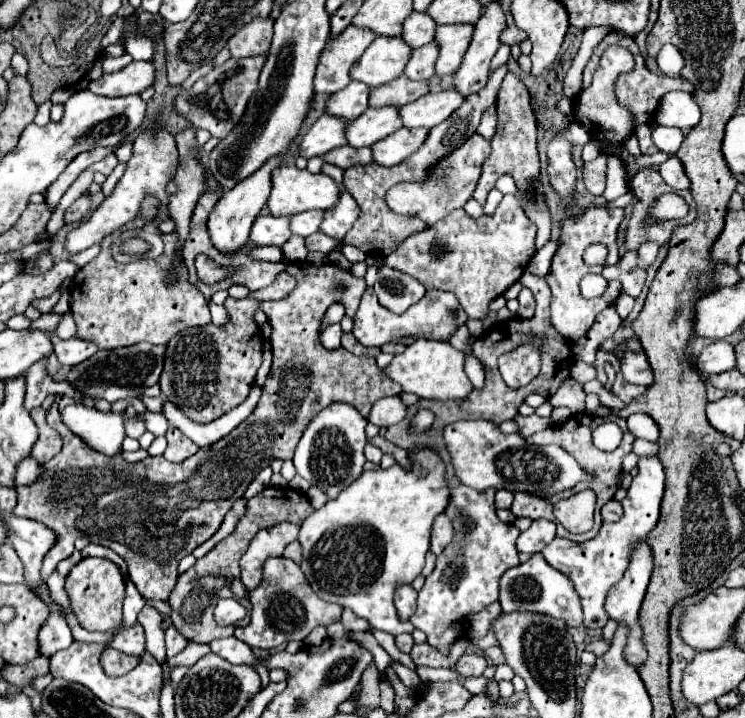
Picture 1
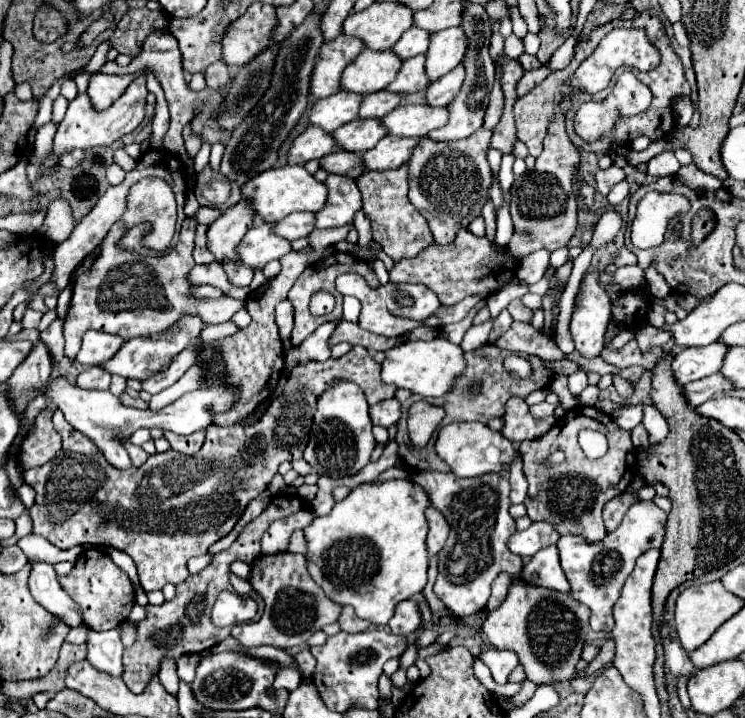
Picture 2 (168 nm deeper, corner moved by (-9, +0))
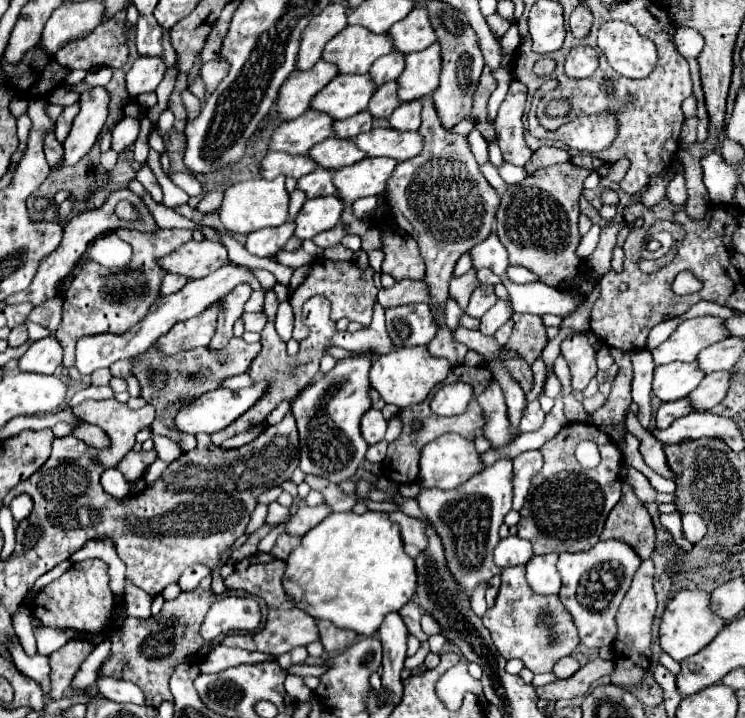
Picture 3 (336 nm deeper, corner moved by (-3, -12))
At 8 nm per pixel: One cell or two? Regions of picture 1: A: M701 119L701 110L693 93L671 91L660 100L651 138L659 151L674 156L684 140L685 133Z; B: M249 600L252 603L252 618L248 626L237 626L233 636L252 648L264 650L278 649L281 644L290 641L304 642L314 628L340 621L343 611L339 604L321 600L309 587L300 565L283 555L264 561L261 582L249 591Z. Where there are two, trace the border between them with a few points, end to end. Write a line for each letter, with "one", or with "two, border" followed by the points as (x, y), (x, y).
A: two, border (654, 124), (673, 126), (679, 128), (684, 133)
B: one

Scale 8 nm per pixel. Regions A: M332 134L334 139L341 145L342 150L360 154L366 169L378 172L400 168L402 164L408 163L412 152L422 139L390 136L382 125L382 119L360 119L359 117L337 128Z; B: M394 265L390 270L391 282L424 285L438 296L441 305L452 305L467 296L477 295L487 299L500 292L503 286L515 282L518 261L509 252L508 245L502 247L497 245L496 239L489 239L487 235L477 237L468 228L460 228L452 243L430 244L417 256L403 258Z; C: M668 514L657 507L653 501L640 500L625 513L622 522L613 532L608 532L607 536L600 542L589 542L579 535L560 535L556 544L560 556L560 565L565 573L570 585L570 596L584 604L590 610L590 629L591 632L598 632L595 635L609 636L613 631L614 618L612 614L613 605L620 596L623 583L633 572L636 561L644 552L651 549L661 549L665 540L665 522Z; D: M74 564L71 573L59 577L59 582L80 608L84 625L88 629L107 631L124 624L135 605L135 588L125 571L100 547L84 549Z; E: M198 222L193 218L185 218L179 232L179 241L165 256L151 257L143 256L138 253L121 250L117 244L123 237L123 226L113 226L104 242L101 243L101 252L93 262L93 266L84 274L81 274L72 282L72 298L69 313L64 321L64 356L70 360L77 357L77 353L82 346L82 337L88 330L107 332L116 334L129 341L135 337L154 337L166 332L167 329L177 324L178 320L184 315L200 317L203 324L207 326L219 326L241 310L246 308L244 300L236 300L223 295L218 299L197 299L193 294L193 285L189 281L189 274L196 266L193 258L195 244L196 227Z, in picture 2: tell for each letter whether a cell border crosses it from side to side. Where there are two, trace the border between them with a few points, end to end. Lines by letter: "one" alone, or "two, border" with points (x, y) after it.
A: two, border (386, 133), (374, 146), (367, 149), (361, 155)
B: one
C: one
D: one
E: one

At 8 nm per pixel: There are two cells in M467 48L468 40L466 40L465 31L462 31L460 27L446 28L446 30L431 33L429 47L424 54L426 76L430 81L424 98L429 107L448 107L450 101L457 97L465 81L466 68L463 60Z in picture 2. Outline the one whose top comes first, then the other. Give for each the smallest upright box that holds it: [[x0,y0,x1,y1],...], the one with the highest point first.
[[425,27,468,82],[424,63,466,107]]

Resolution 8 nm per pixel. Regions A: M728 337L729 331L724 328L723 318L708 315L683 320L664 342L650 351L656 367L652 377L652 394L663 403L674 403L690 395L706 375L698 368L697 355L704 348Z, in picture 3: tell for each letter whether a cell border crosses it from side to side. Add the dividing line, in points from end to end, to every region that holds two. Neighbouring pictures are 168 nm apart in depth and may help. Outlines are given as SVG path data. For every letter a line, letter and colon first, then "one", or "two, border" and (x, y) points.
A: two, border (695, 361), (670, 361), (656, 367)

